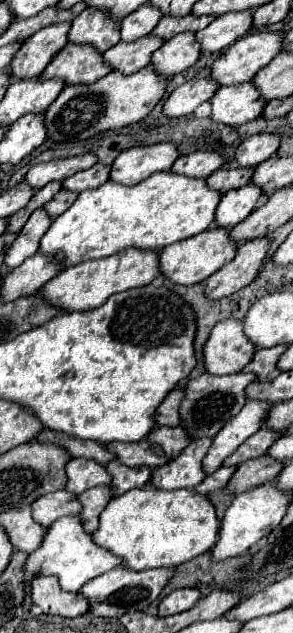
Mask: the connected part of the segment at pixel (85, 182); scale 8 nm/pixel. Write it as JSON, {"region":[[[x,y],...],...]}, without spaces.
{"region":[[[96,162],[92,168],[76,172],[70,178],[66,178],[62,182],[62,188],[72,190],[72,192],[84,192],[84,190],[90,190],[90,188],[104,184],[108,178],[110,178],[110,166]]]}

